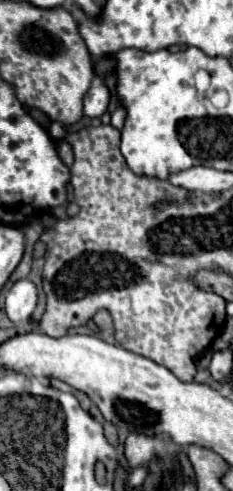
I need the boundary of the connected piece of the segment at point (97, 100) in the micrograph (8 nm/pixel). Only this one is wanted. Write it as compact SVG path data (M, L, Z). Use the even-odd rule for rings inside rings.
M94 85L90 87L90 91L84 97L84 115L88 117L102 117L102 113L106 111L110 101L110 93L104 85Z

